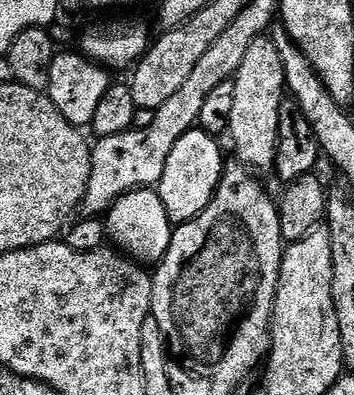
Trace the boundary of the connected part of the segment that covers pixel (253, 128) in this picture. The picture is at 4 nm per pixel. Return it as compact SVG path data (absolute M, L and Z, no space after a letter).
M270 37L252 41L233 82L235 93L228 135L234 138L234 147L238 150L237 158L254 169L273 168L274 157L278 153L280 105L287 89L280 51Z

